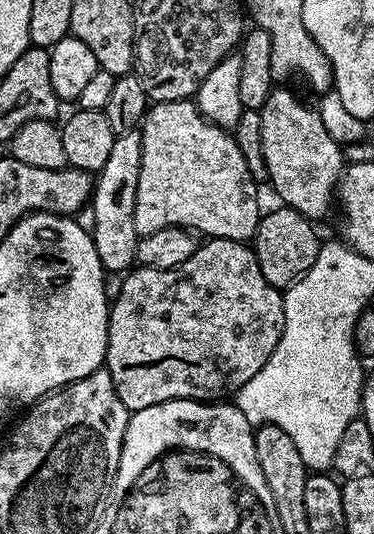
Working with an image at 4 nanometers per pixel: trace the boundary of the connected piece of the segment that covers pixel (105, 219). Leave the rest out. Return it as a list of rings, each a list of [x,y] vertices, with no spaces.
[[[139,130],[116,136],[106,165],[94,179],[90,212],[90,230],[94,249],[98,249],[98,261],[102,261],[105,272],[124,273],[136,263],[136,246],[140,236],[134,225],[134,205],[138,197],[138,173],[142,173],[142,137]]]

